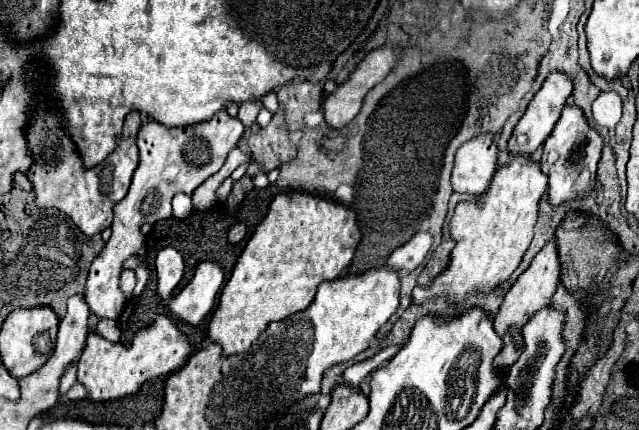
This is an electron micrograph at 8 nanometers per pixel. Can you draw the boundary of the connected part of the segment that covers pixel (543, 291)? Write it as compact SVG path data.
M553 236L553 238L547 240L547 244L541 248L541 252L533 258L531 266L513 282L513 286L511 286L509 292L505 294L503 304L501 304L501 308L499 308L497 316L495 316L495 330L497 330L497 332L503 336L503 340L505 340L505 348L503 348L503 352L501 352L501 354L497 356L497 360L495 360L501 368L509 370L509 368L517 362L517 358L521 356L521 352L523 352L523 350L517 350L517 348L513 346L513 342L509 340L507 330L509 330L511 326L517 326L517 330L521 330L521 326L523 326L537 310L541 310L541 308L545 308L545 306L549 304L549 298L551 298L551 296L555 294L555 290L557 290L559 274L561 274L561 264L559 264L557 246L555 246L555 236Z

